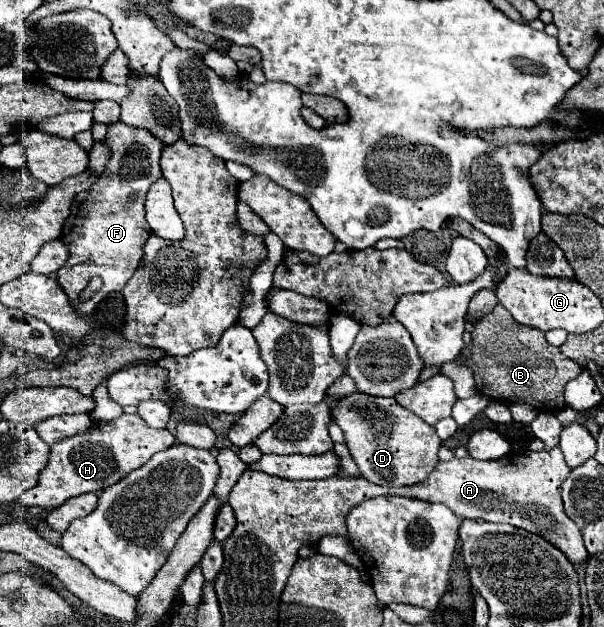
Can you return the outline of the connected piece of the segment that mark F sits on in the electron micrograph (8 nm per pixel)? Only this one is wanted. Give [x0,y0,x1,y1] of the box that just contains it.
[57,122,163,314]

